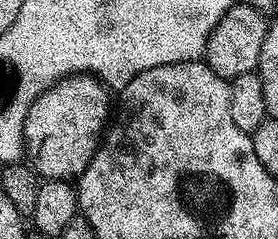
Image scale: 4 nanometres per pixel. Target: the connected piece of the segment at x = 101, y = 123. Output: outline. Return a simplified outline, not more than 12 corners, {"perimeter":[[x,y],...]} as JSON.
{"perimeter":[[91,74],[56,80],[29,106],[26,159],[74,181],[113,100]]}

